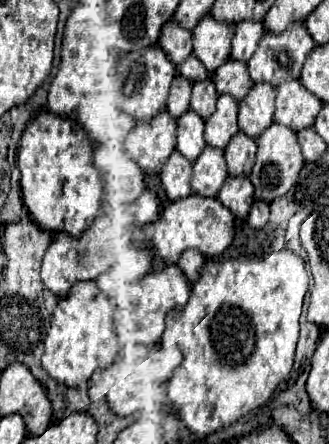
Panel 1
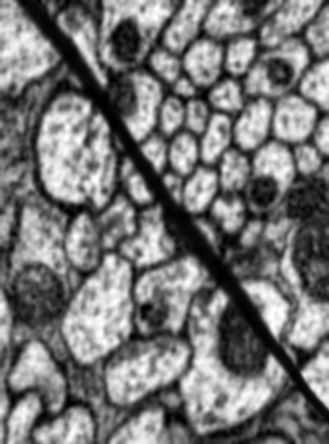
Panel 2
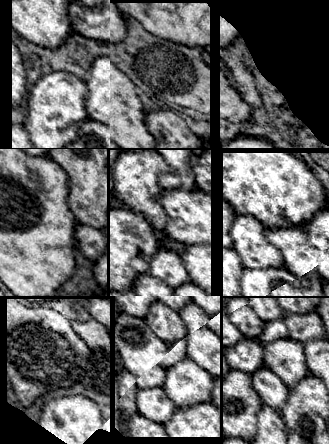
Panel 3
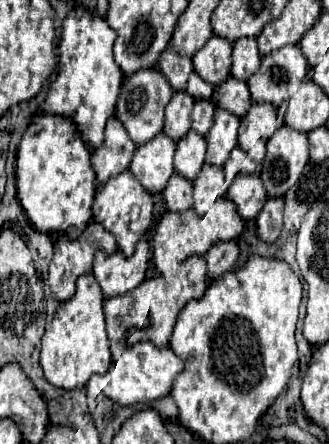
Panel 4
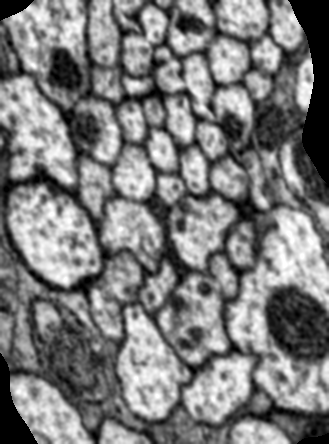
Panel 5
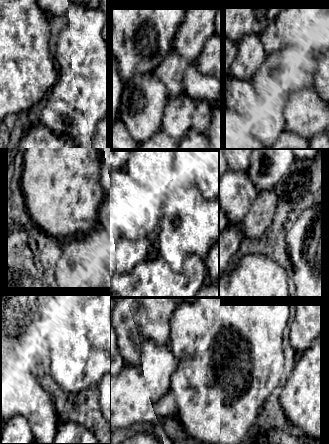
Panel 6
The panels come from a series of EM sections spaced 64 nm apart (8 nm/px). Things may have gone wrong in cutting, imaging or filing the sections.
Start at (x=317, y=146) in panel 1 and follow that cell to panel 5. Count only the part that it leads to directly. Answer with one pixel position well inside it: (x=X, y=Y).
(x=261, y=85)

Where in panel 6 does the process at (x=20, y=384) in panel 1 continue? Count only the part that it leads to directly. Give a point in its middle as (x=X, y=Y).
(x=20, y=393)

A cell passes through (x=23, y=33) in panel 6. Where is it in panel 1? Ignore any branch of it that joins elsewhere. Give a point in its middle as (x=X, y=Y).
(x=7, y=52)

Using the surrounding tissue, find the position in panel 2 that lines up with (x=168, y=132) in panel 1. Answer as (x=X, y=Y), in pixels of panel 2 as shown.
(x=161, y=147)

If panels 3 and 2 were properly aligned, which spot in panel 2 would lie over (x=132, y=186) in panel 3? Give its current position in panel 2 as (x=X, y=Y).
(x=158, y=242)

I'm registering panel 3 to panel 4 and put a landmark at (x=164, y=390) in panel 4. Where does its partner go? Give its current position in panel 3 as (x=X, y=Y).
(x=26, y=122)

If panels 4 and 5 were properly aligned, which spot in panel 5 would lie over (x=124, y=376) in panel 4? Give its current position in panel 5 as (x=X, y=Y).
(x=207, y=395)

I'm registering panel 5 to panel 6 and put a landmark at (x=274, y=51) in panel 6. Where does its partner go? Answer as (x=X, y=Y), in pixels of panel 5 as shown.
(x=171, y=8)

